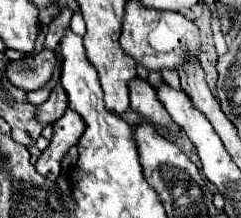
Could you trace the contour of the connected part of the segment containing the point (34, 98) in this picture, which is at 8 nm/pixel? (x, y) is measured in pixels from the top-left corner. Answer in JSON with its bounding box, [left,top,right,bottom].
[27,45,63,106]

